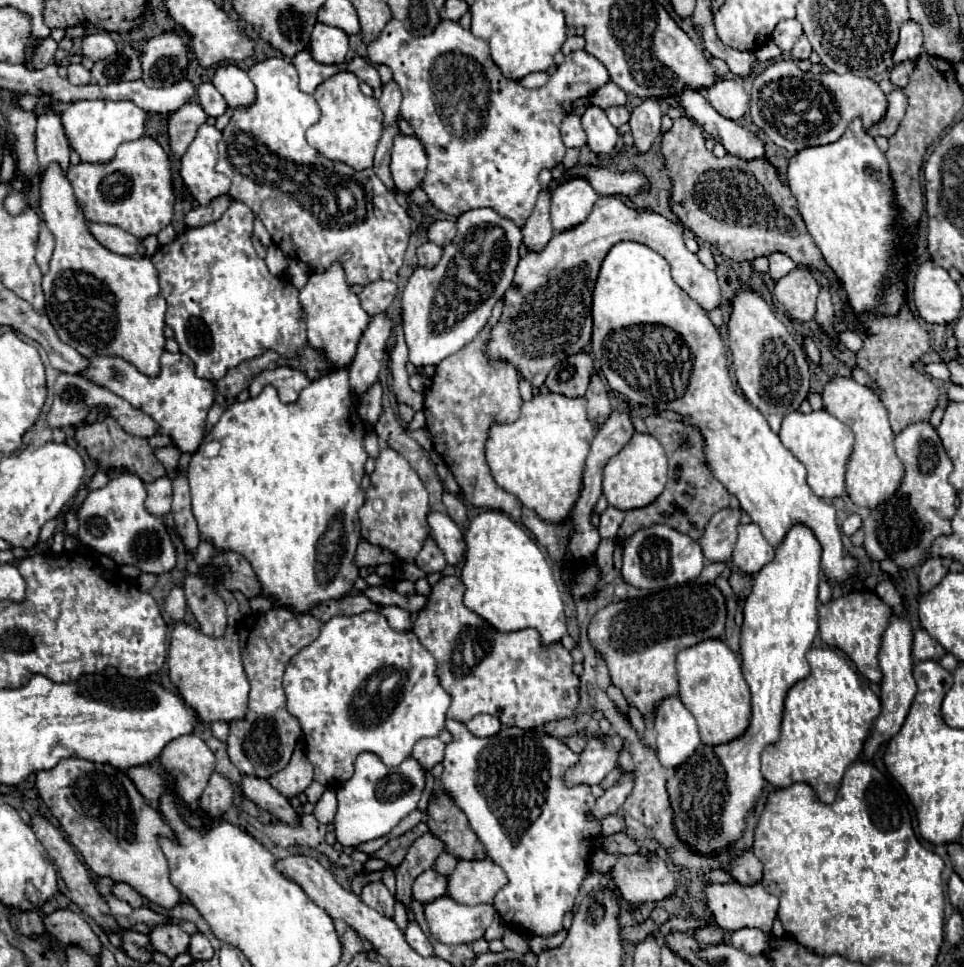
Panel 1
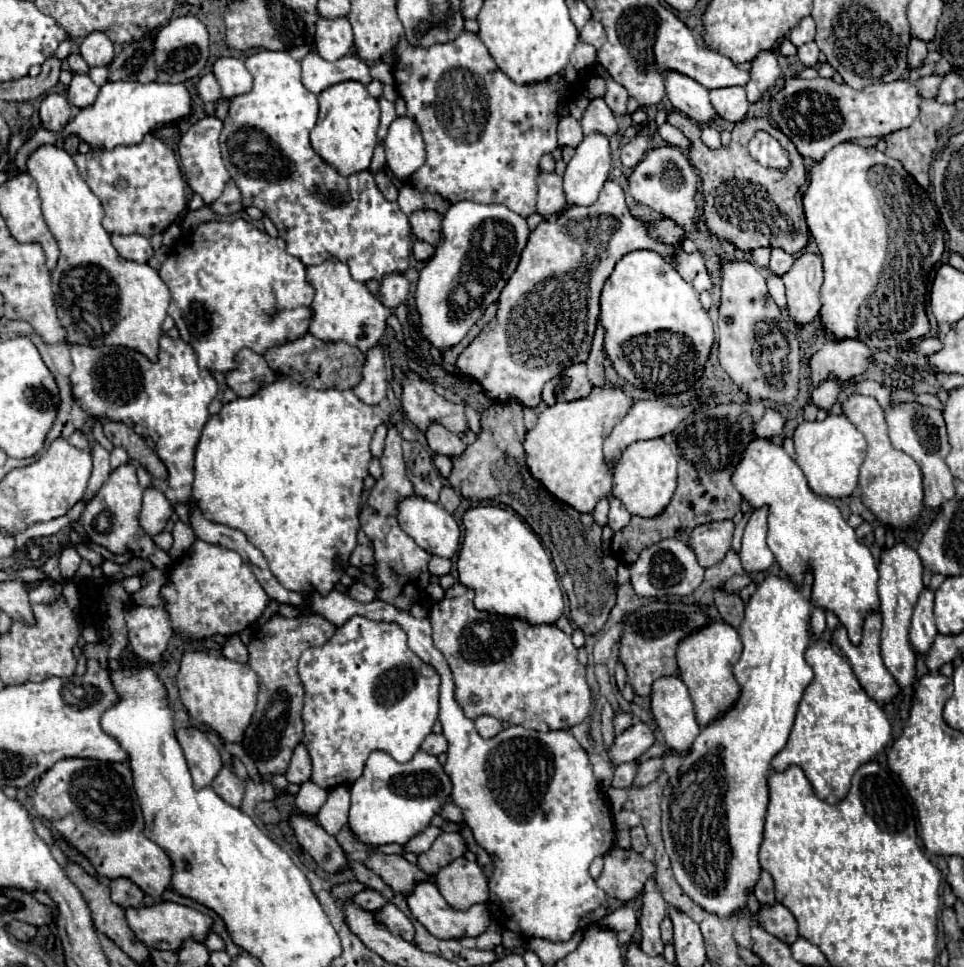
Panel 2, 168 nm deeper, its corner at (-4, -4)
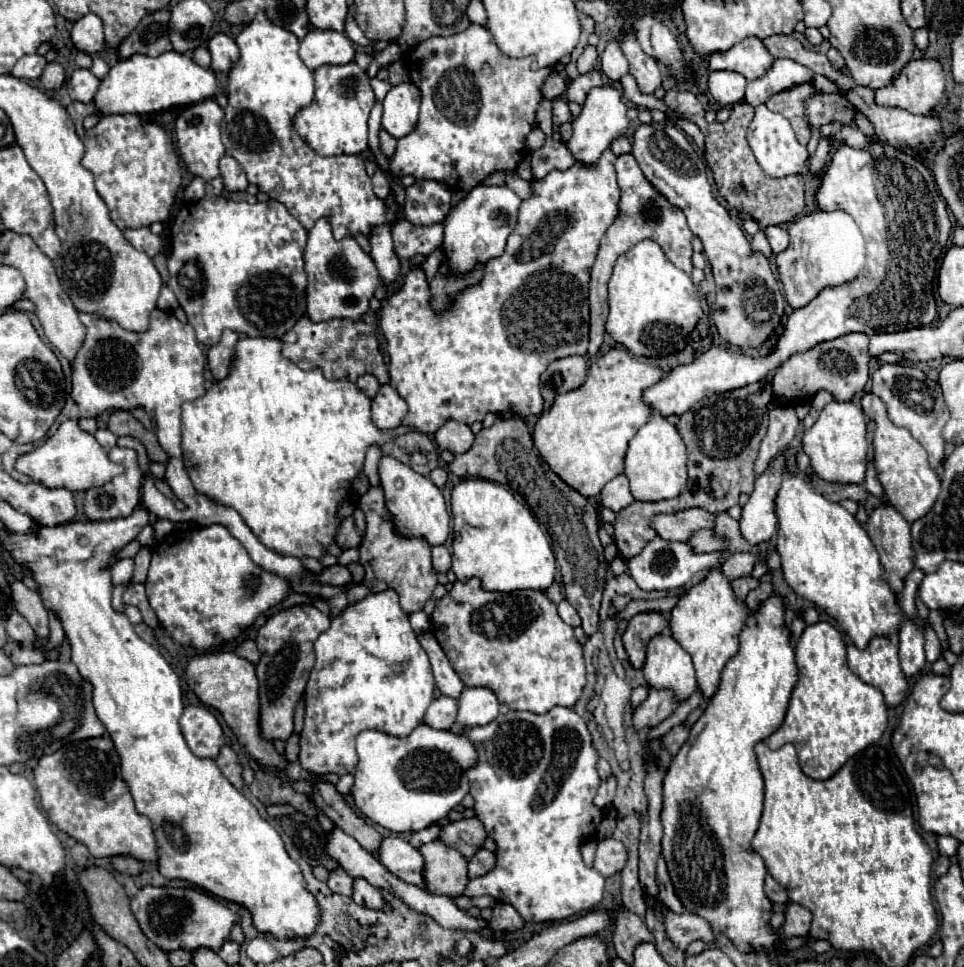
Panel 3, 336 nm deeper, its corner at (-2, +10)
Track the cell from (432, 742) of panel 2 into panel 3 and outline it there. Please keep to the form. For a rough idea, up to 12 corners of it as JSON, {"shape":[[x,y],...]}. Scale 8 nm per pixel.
{"shape":[[440,695],[428,707],[424,723],[450,729],[458,703]]}

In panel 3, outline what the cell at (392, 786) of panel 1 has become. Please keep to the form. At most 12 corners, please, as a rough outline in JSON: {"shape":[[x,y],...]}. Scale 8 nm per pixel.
{"shape":[[420,723],[362,731],[352,797],[422,831],[468,793],[476,749]]}

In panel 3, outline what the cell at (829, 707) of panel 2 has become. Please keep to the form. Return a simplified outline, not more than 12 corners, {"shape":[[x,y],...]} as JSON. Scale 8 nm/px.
{"shape":[[820,621],[796,641],[798,683],[770,749],[834,777],[888,725],[882,693]]}

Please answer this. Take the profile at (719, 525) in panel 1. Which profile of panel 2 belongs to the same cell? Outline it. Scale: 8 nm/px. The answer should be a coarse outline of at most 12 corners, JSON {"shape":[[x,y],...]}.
{"shape":[[732,521],[696,527],[688,547],[702,567],[716,565],[732,547]]}

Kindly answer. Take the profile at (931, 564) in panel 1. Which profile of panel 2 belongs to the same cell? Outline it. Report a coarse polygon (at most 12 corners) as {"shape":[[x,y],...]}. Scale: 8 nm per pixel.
{"shape":[[924,589],[908,631],[910,647],[924,655],[936,637],[934,591]]}

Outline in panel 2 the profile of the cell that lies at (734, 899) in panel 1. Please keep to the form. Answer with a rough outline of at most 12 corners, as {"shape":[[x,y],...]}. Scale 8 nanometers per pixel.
{"shape":[[780,903],[756,921],[786,945],[798,939],[796,917]]}

